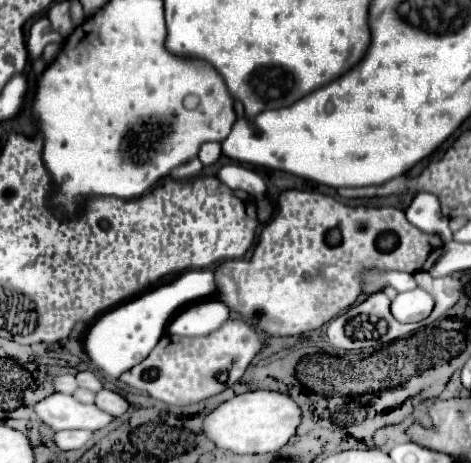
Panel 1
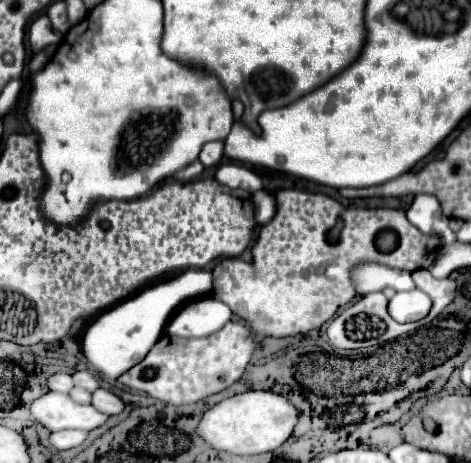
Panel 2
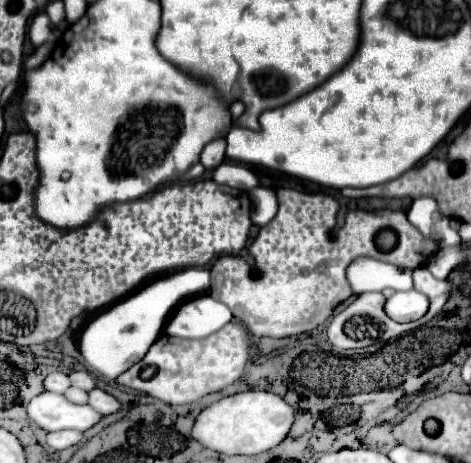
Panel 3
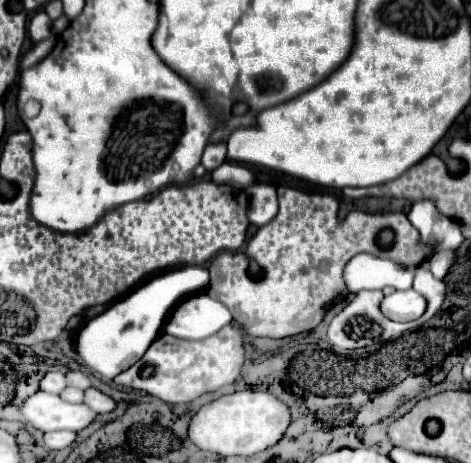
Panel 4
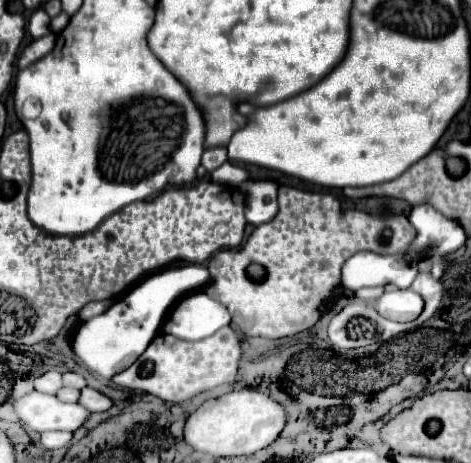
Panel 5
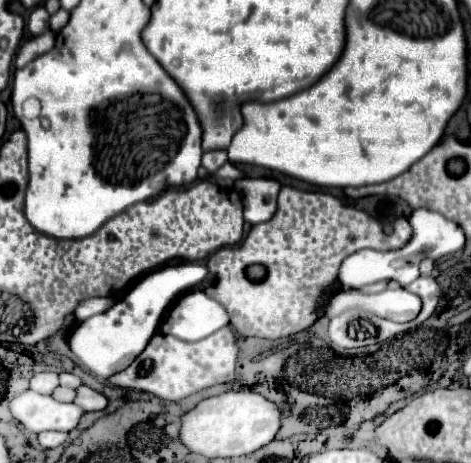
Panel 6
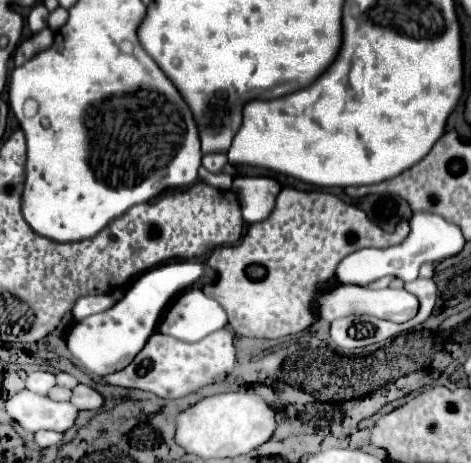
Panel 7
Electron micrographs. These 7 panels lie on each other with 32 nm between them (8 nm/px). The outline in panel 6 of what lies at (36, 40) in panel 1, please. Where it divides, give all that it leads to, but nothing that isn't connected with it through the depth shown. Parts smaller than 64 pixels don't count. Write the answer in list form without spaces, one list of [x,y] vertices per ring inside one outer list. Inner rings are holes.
[[[36,6],[28,18],[28,30],[36,36],[36,34],[42,34],[42,30],[48,28],[48,18],[50,14],[46,12],[44,6]]]

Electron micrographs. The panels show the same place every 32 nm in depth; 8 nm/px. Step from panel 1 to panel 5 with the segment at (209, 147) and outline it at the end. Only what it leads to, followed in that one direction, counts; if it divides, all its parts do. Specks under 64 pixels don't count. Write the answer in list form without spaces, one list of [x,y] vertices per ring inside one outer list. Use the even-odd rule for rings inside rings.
[[[212,148],[212,150],[204,150],[202,154],[202,166],[208,172],[214,172],[218,166],[222,166],[228,160],[226,156],[226,148]]]

